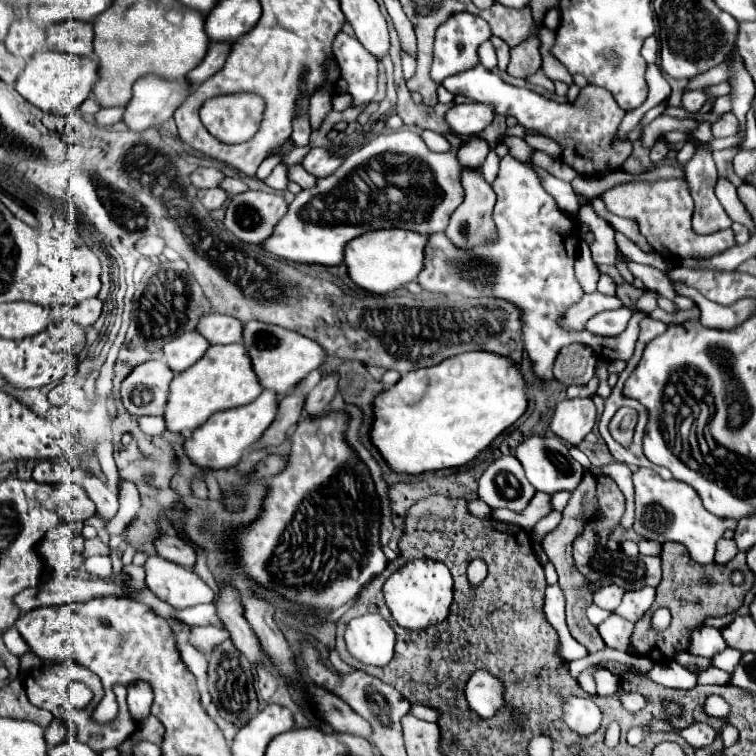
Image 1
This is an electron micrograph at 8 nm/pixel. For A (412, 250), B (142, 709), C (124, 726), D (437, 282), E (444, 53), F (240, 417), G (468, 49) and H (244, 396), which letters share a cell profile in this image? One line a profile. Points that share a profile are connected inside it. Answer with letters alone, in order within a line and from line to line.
A
B
C
D
E G
F
H

